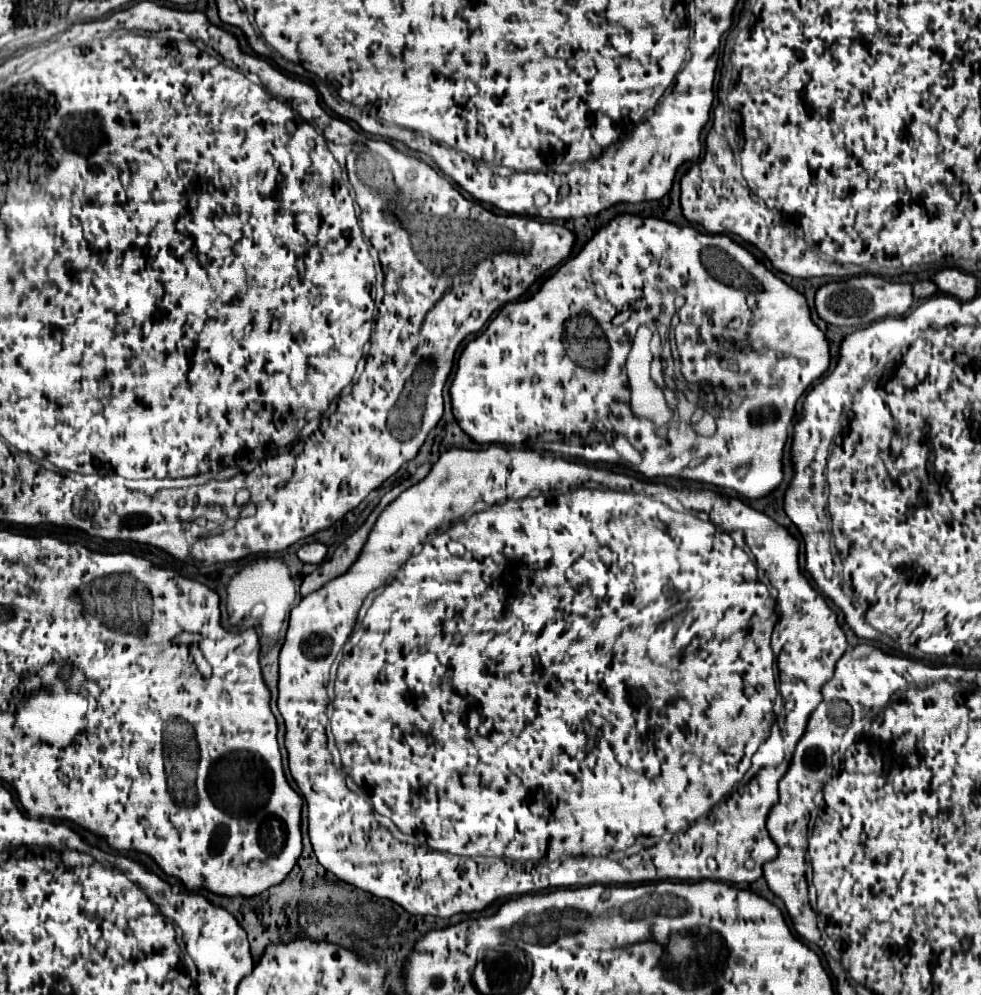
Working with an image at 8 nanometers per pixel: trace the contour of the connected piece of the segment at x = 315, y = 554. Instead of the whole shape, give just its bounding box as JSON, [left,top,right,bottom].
[297,542,327,564]

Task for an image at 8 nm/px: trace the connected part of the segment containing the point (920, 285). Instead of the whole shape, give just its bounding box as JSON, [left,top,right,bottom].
[913,280,939,298]

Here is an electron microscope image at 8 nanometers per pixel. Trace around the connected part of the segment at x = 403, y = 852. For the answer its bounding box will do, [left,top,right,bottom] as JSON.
[277,445,847,918]

